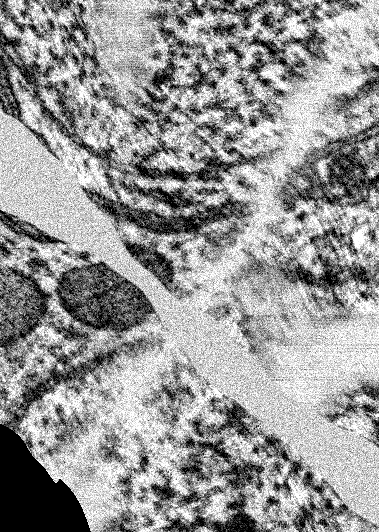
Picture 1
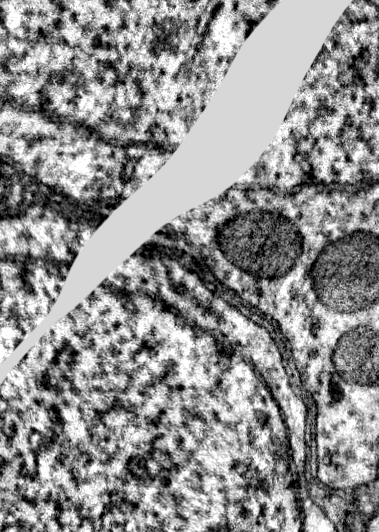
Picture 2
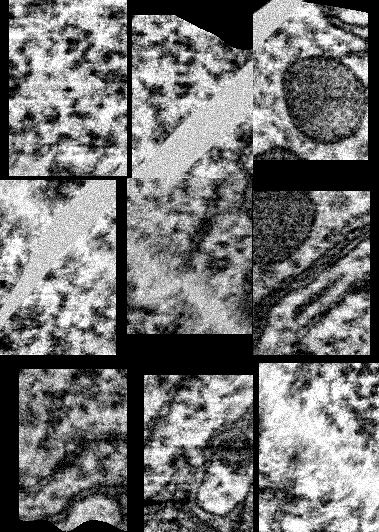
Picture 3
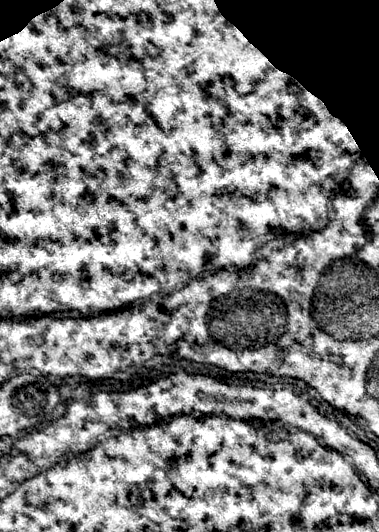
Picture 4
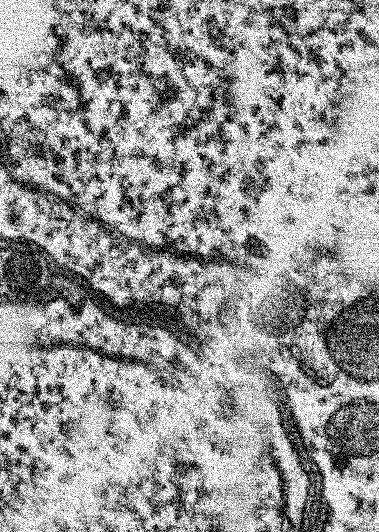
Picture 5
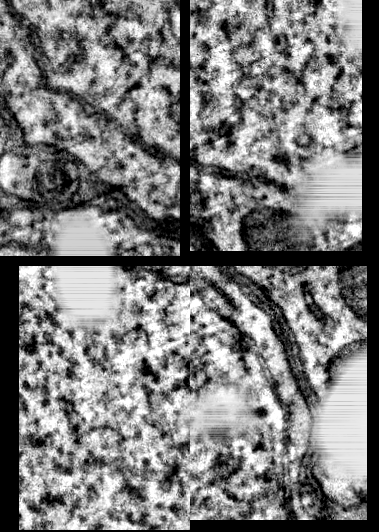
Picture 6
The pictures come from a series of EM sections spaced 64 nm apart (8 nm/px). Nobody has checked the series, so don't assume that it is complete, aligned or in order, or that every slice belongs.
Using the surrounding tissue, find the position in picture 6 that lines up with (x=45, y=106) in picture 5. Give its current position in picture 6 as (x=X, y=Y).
(x=88, y=15)

